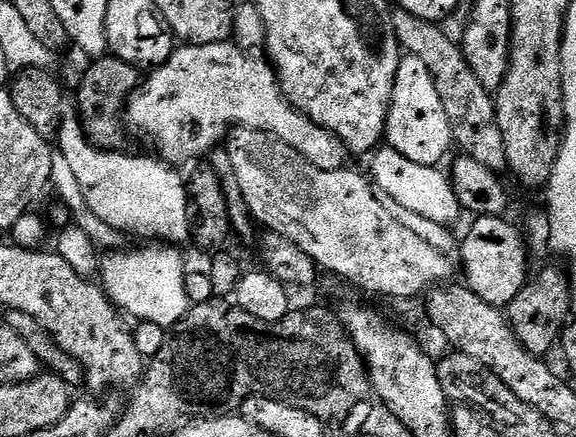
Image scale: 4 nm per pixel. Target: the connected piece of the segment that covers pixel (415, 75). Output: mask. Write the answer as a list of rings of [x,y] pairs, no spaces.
[[[412,56],[402,57],[399,72],[393,81],[393,95],[389,101],[389,115],[385,121],[385,137],[388,149],[407,156],[415,164],[442,165],[449,146],[454,145],[451,124],[447,112],[443,112],[443,100],[435,92],[435,84],[423,68],[423,60]]]

